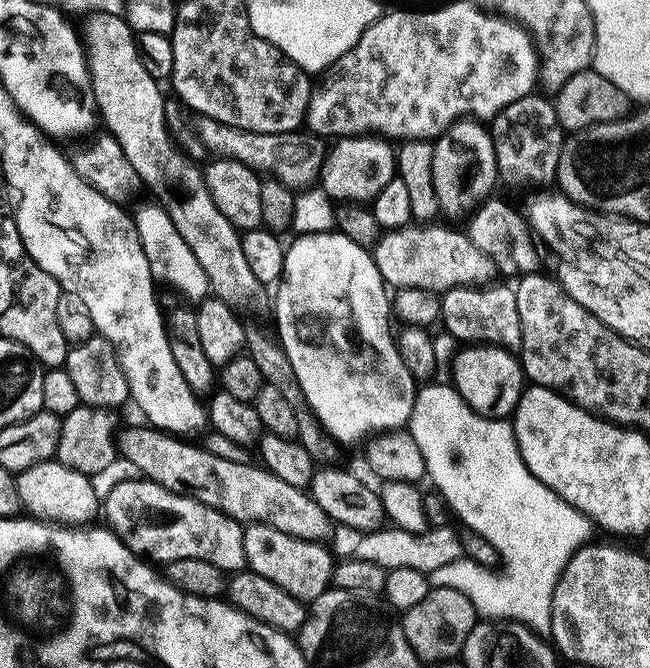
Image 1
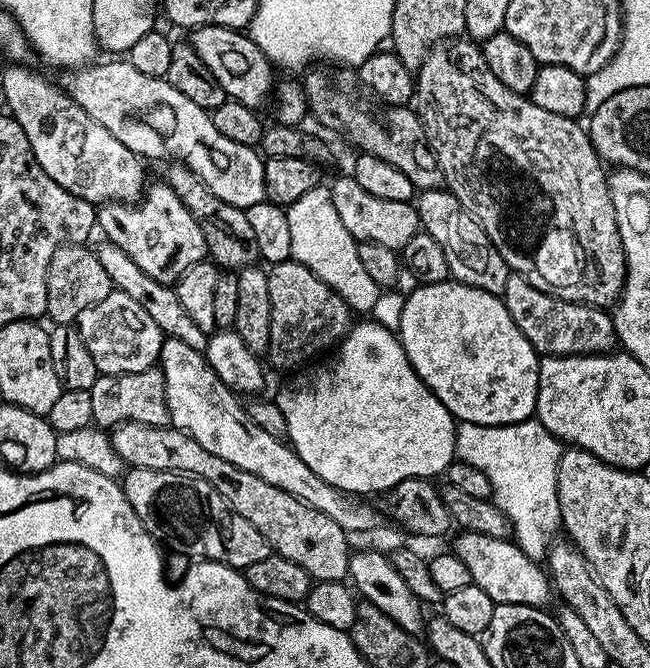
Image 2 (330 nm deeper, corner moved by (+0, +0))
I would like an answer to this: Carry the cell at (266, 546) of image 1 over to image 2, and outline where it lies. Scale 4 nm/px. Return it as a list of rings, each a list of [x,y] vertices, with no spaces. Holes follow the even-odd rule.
[[[130,422],[118,424],[111,429],[110,437],[114,450],[123,458],[128,468],[145,468],[146,470],[166,470],[167,472],[184,472],[188,476],[201,476],[246,522],[250,522],[258,529],[258,534],[266,538],[268,545],[272,547],[273,553],[282,558],[290,558],[290,562],[298,562],[306,574],[310,574],[313,581],[318,580],[344,580],[348,576],[348,562],[350,559],[350,547],[348,548],[349,533],[334,522],[334,518],[326,518],[322,510],[314,510],[314,506],[306,506],[298,498],[286,494],[286,490],[278,490],[278,486],[270,486],[270,482],[262,482],[258,474],[250,474],[250,470],[238,470],[238,466],[225,462],[223,458],[218,458],[218,454],[210,454],[203,446],[198,446],[194,438],[190,438],[184,432],[179,432],[176,428],[165,426],[150,426],[149,424],[139,424]]]

